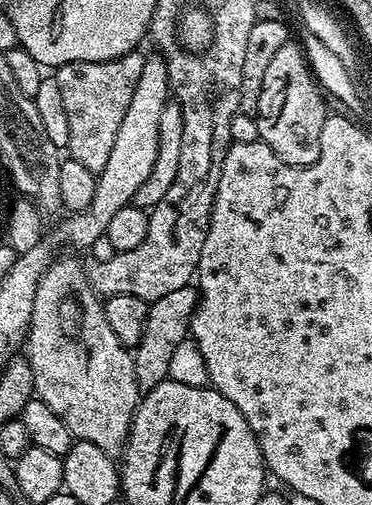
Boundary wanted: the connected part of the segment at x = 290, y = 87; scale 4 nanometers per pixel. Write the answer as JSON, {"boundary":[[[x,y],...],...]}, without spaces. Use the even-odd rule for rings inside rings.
{"boundary":[[[295,42],[281,46],[281,50],[277,50],[276,56],[271,59],[266,70],[265,82],[261,82],[261,98],[257,102],[255,111],[259,139],[268,144],[273,150],[273,154],[277,154],[277,158],[281,158],[287,164],[304,168],[317,162],[321,154],[321,126],[325,126],[325,122],[329,119],[326,103],[328,104],[325,93],[311,72],[306,52]]]}

